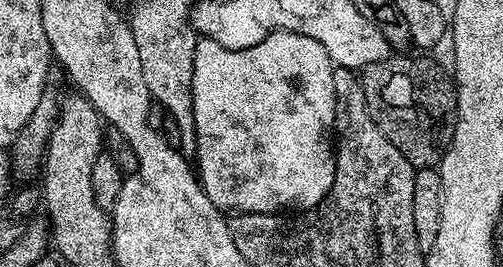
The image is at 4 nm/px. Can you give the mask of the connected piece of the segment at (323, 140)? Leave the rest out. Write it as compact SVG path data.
M273 32L263 42L255 46L247 46L243 50L231 50L219 46L219 42L208 38L197 41L195 50L195 66L193 67L193 113L195 122L193 129L197 131L197 154L195 168L201 188L214 206L223 212L267 213L274 215L283 211L297 212L316 206L328 194L335 182L337 158L335 155L335 82L333 81L333 59L315 42L315 38L307 38L307 34L298 32Z

